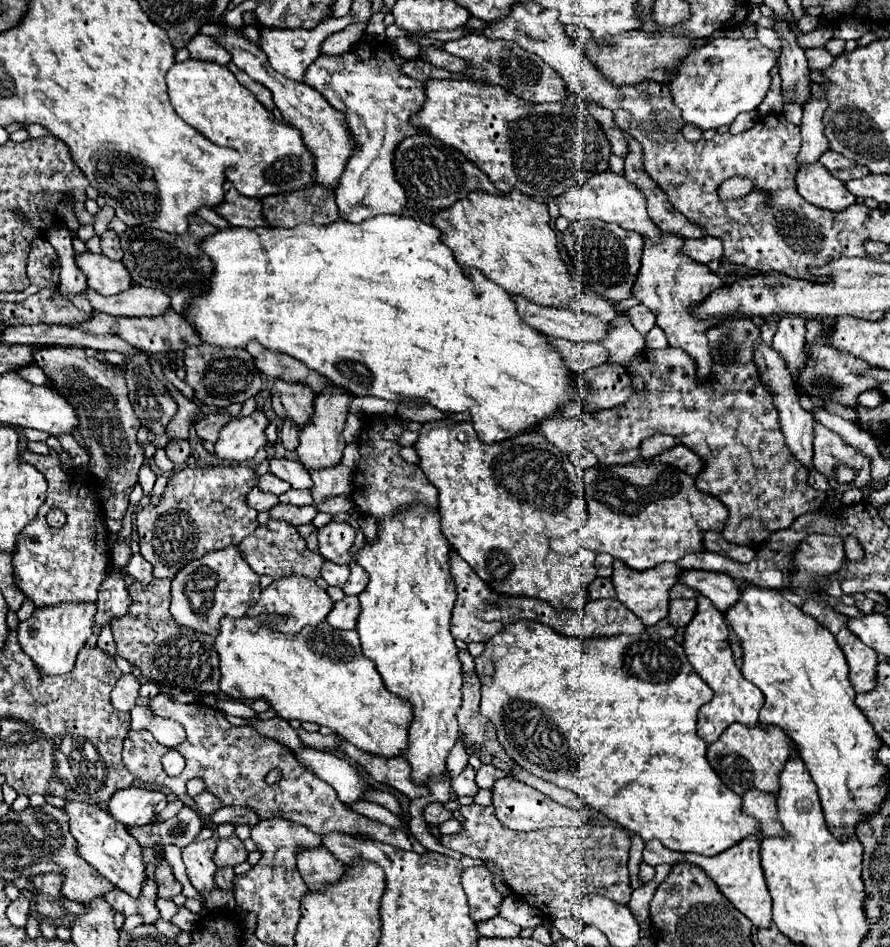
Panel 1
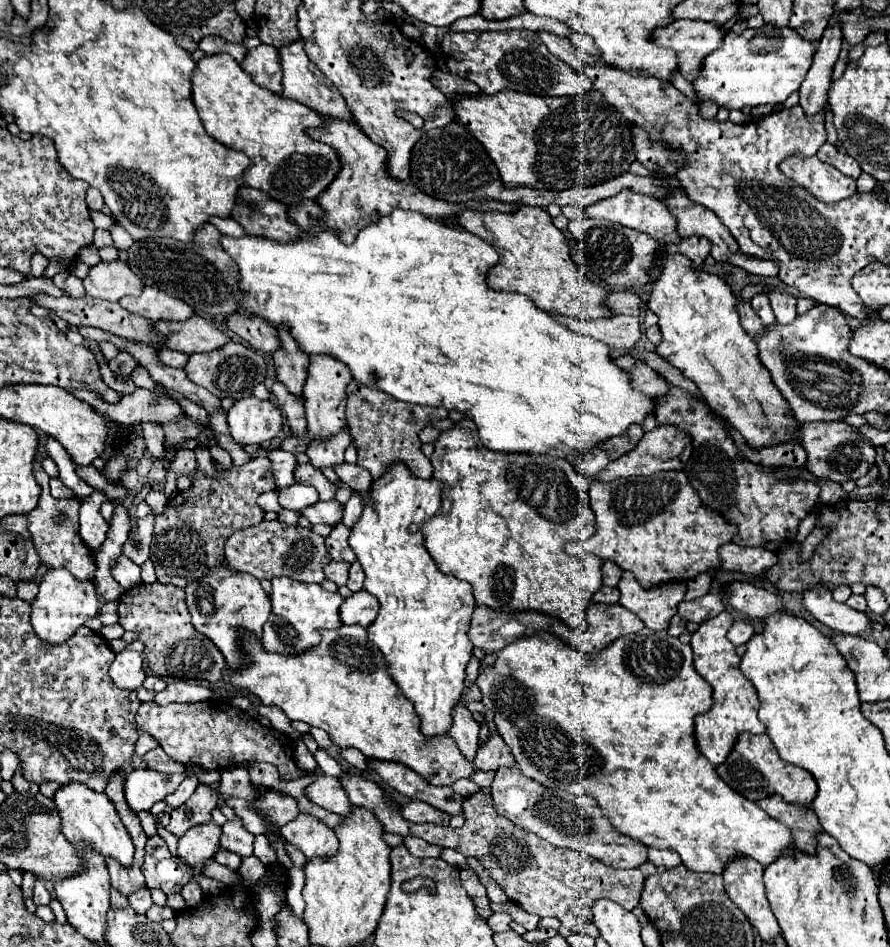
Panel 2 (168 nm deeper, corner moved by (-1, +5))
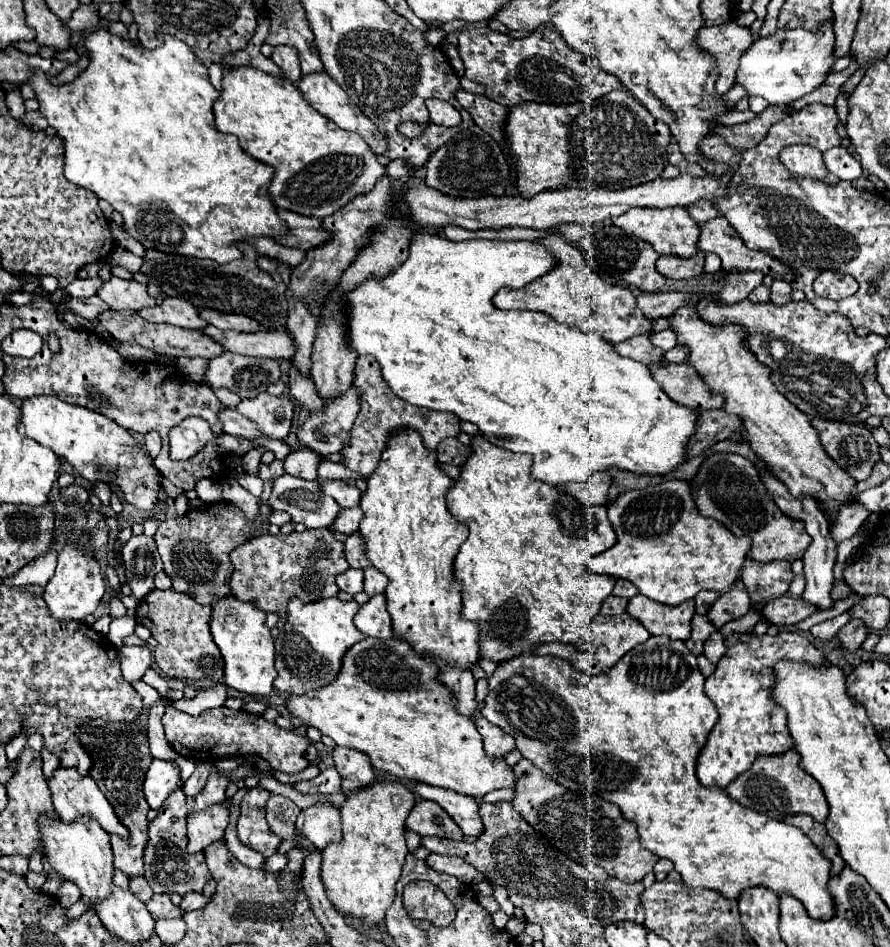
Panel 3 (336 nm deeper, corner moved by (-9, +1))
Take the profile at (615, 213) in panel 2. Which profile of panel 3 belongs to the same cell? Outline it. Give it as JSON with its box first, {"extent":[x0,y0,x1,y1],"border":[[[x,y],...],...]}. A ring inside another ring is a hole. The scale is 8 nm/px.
{"extent":[614,207,700,257],"border":[[[634,207],[628,209],[626,215],[614,217],[614,225],[622,227],[624,231],[648,241],[660,255],[678,255],[678,257],[692,257],[698,253],[696,241],[700,235],[698,223],[690,219],[688,211],[684,207],[670,207],[670,209],[650,209],[650,207]]]}

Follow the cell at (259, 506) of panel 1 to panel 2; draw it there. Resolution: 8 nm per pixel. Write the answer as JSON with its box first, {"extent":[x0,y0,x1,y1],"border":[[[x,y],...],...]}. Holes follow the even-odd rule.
{"extent":[258,491,282,513],"border":[[[276,491],[262,493],[262,495],[258,497],[258,505],[260,505],[264,511],[274,511],[274,513],[278,513],[278,511],[282,509],[280,503],[278,503],[278,499],[276,499]]]}

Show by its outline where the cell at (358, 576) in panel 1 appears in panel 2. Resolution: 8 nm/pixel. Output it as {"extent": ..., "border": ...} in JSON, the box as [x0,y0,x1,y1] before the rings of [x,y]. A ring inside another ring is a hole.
{"extent":[348,561,364,591],"border":[[[354,561],[354,563],[350,565],[348,587],[350,587],[352,591],[360,591],[360,589],[364,589],[364,571],[362,571],[362,567],[360,567],[358,561]]]}

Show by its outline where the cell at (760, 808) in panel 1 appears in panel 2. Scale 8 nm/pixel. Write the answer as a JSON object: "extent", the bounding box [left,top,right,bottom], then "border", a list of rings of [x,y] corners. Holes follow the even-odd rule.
{"extent":[758,795,822,855],"border":[[[772,795],[770,799],[758,801],[758,805],[776,821],[788,825],[794,835],[794,845],[796,849],[816,855],[818,847],[818,835],[822,833],[822,827],[810,807],[804,805],[794,805],[786,803],[778,795]]]}

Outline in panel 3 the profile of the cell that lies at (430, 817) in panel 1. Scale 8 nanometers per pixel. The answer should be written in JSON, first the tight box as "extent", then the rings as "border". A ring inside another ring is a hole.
{"extent":[406,801,464,841],"border":[[[418,801],[406,819],[406,827],[418,835],[436,835],[460,841],[464,833],[452,817],[432,801]]]}

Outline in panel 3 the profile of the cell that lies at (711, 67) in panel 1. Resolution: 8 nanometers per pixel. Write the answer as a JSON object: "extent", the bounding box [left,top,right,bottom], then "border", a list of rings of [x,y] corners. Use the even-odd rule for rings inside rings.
{"extent":[736,21,834,105],"border":[[[832,21],[824,23],[816,33],[804,31],[804,29],[776,29],[776,33],[768,37],[758,37],[740,57],[740,67],[736,73],[736,83],[748,91],[750,97],[762,97],[770,105],[790,105],[792,101],[812,93],[816,87],[820,87],[826,79],[826,73],[834,65],[834,31],[832,31]]]}

